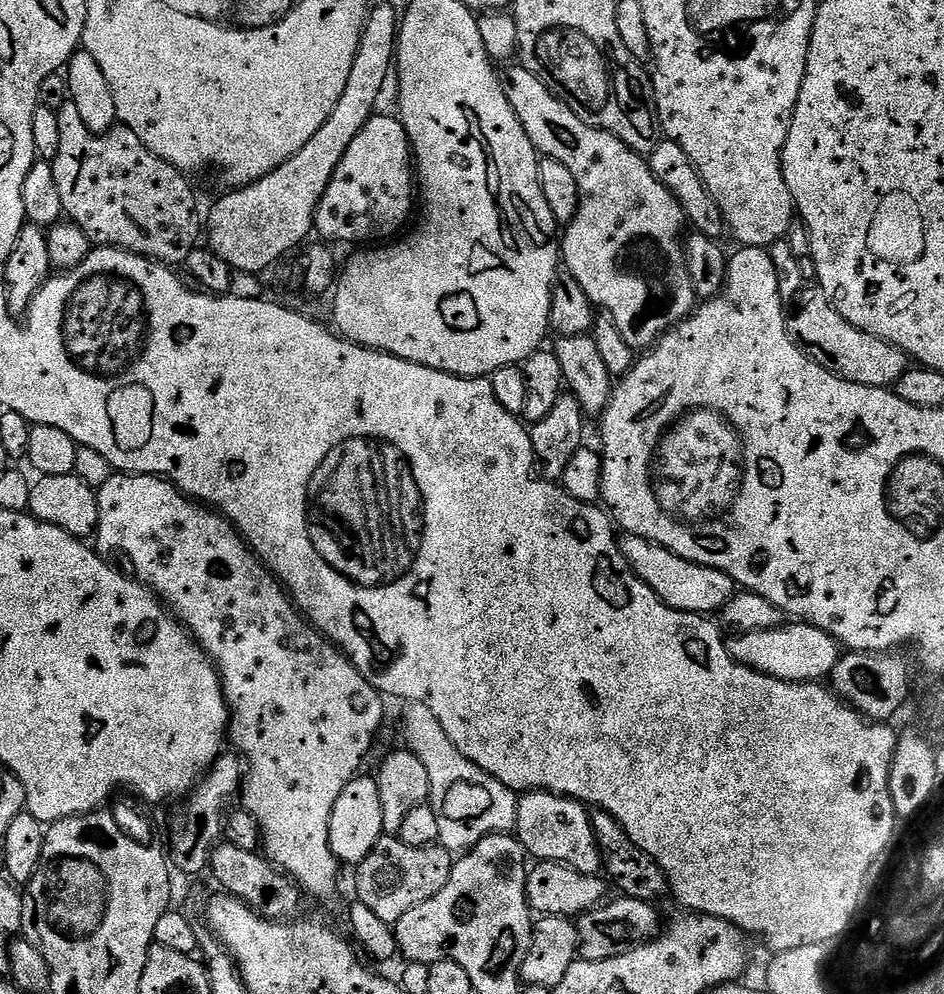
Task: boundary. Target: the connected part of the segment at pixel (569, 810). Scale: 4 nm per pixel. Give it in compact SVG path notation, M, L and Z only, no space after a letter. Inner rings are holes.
M543 790L521 795L516 806L514 835L533 861L549 860L564 864L587 876L601 871L602 861L592 829L592 817L579 800L569 800L567 796L555 796L553 792Z

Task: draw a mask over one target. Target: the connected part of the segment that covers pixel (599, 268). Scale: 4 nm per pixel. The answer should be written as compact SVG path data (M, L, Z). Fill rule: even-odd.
M517 66L512 73L502 80L504 86L504 93L510 102L510 106L514 110L514 114L518 116L518 122L522 124L530 142L536 148L537 153L541 157L553 160L554 162L562 162L562 166L566 166L566 170L570 170L570 174L574 174L574 182L578 182L578 194L580 195L580 209L572 223L567 225L566 231L562 236L562 264L566 269L567 275L571 279L578 282L578 286L582 286L582 290L586 290L586 298L590 298L593 306L602 307L608 311L608 316L612 319L614 327L620 331L620 336L632 348L644 348L640 350L648 350L657 343L659 337L663 336L665 332L676 327L681 320L687 320L689 316L693 315L694 309L698 304L698 297L696 290L692 286L691 280L688 278L688 273L684 267L682 259L682 237L685 235L686 217L677 203L676 197L672 192L666 190L650 170L647 159L641 153L632 151L621 142L616 136L610 135L609 132L602 132L598 128L592 128L586 122L582 122L582 118L578 118L573 112L564 105L563 100L559 100L557 96L548 89L544 83L536 77L535 72L528 71L523 66Z

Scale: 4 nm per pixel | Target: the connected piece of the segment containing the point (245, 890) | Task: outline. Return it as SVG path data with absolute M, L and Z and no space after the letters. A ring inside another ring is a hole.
M227 842L216 845L212 852L210 873L221 884L223 891L246 907L258 913L261 918L277 922L288 922L300 912L299 887L281 869L273 866L263 855L256 852L238 850L238 846ZM261 856L261 857L260 857Z

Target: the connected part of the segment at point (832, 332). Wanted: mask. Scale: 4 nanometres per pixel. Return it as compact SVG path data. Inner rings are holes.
M805 291L796 306L796 313L793 316L791 313L788 320L790 338L794 346L798 346L800 351L830 374L858 386L888 390L899 385L904 373L909 371L909 357L885 340L866 334L846 322L846 318L838 314L838 310L828 301L824 292Z

